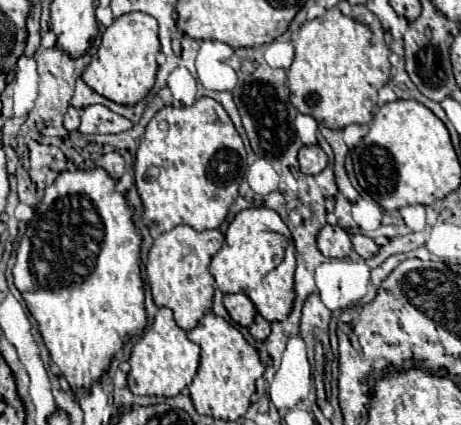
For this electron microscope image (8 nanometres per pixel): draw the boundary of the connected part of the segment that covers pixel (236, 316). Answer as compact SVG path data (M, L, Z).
M227 294L223 298L223 304L237 324L251 326L257 310L255 310L255 304L245 294Z

